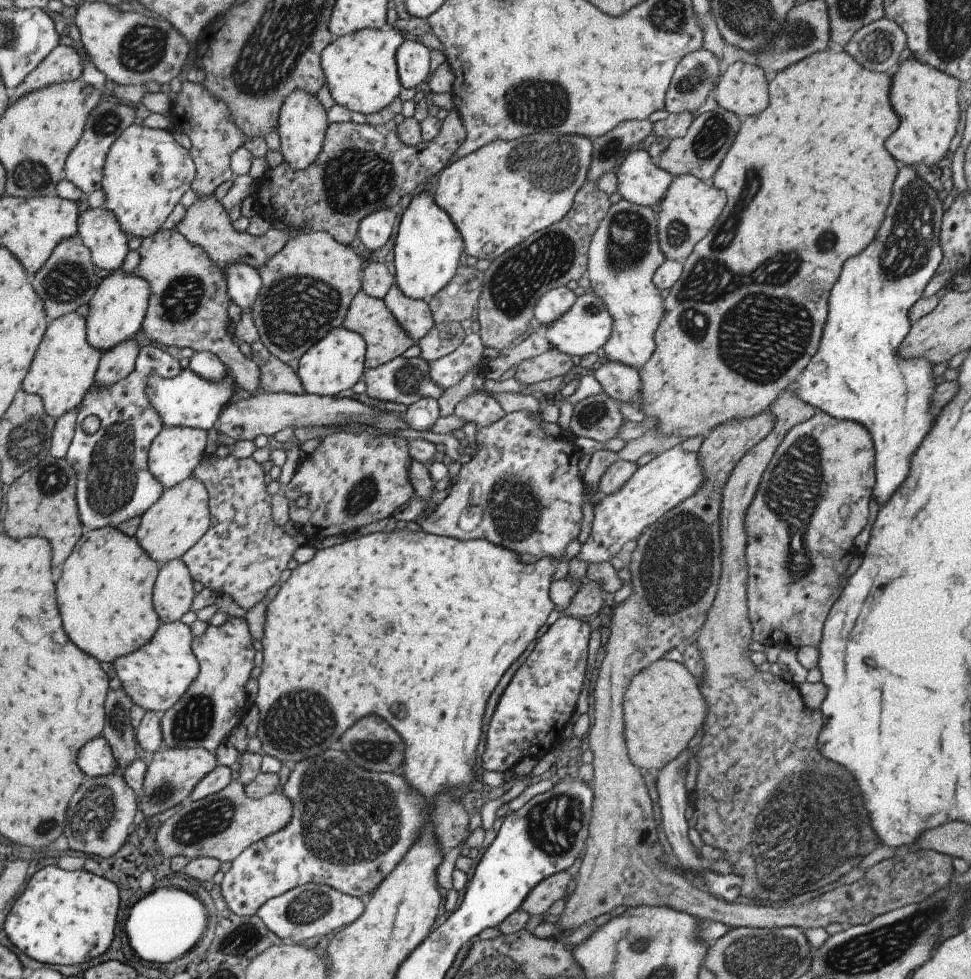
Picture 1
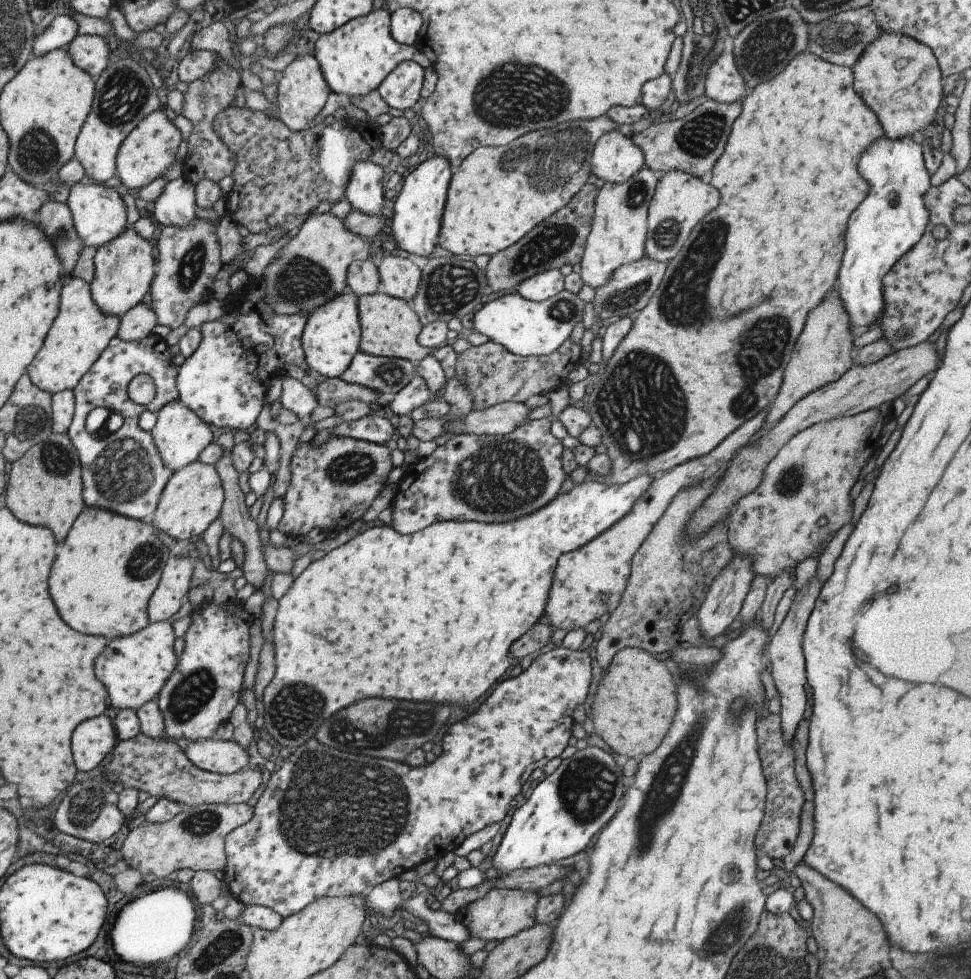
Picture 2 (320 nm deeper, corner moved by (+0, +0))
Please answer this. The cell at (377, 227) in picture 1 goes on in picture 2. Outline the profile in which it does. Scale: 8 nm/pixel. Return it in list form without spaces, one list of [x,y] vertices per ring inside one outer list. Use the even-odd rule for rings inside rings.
[[[355,161],[352,164],[344,190],[352,209],[370,215],[379,214],[385,190],[381,182],[384,173],[383,167],[373,161]]]

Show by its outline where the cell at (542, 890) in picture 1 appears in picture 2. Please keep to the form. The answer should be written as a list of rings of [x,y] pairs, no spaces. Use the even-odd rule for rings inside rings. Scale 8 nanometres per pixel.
[[[490,888],[482,898],[465,904],[456,910],[453,916],[467,929],[471,938],[501,942],[519,931],[531,928],[536,923],[534,910],[538,898],[534,891]]]

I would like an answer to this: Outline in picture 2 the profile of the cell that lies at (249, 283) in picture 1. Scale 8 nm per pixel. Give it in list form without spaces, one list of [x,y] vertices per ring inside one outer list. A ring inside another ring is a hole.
[[[182,176],[166,181],[152,204],[151,218],[160,226],[186,225],[196,216],[194,186]]]

